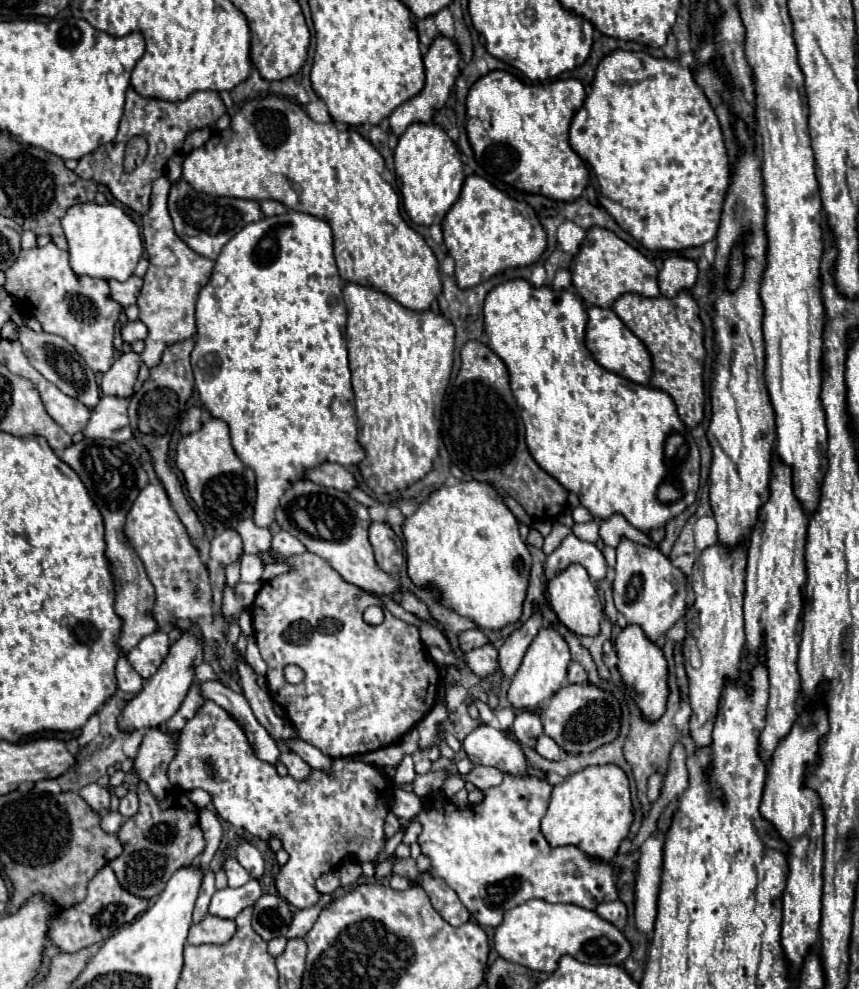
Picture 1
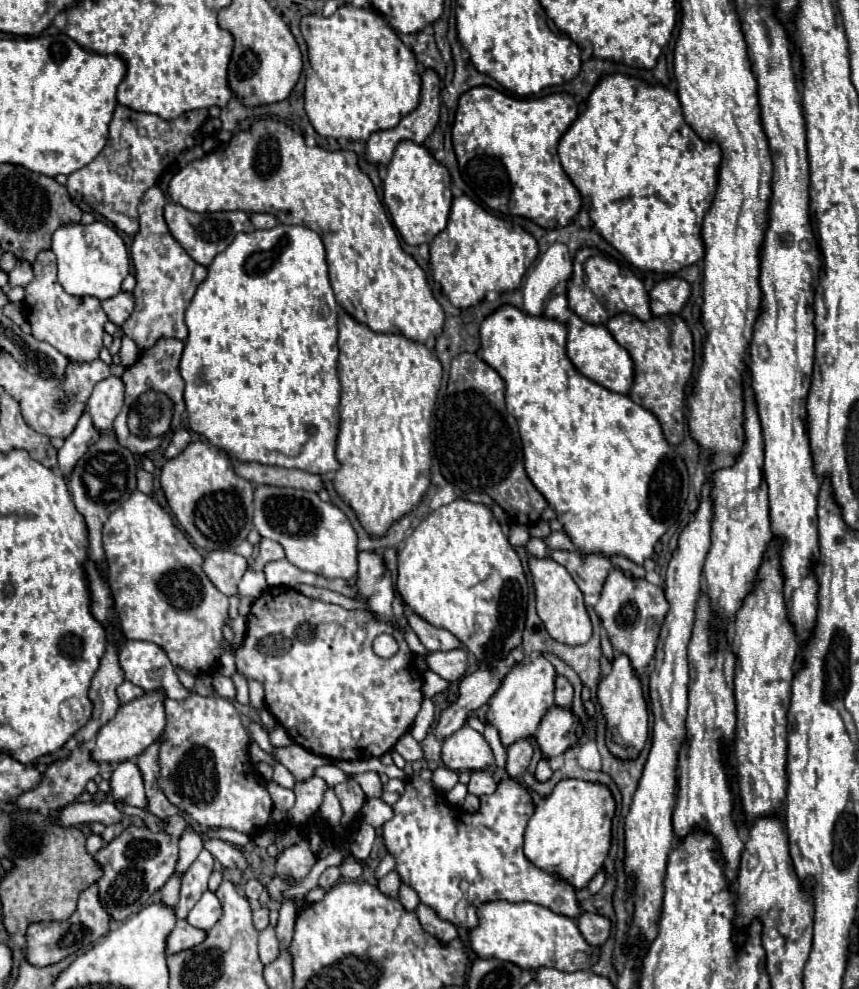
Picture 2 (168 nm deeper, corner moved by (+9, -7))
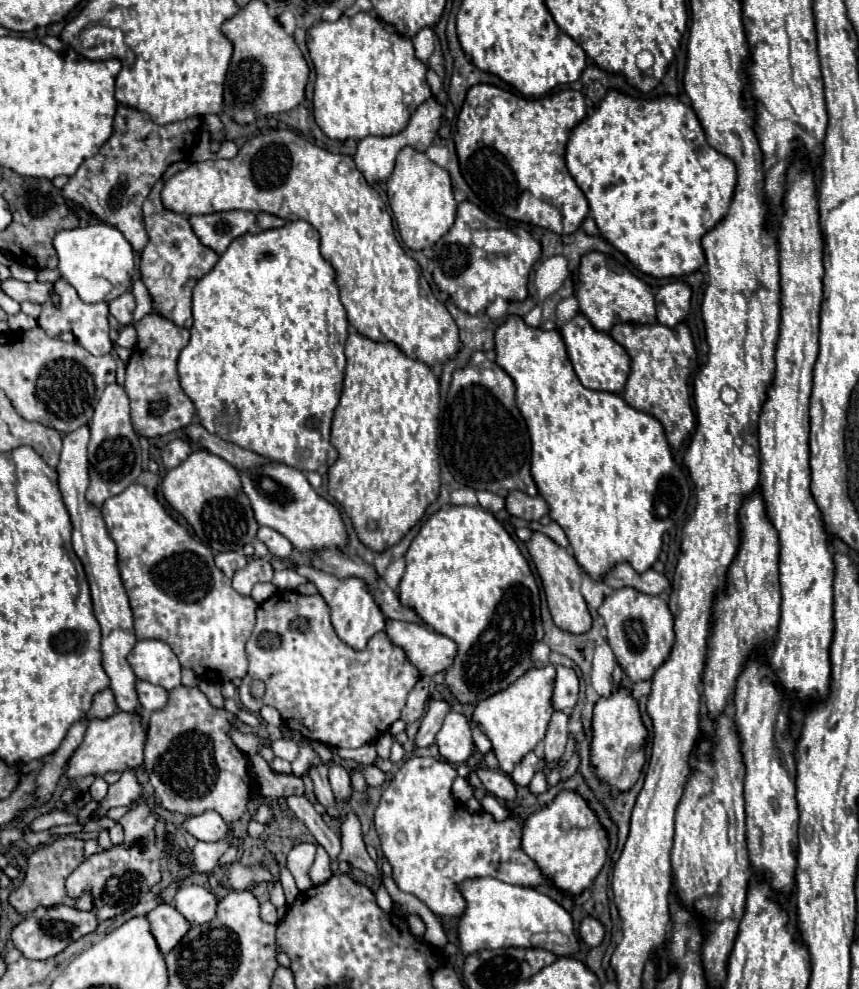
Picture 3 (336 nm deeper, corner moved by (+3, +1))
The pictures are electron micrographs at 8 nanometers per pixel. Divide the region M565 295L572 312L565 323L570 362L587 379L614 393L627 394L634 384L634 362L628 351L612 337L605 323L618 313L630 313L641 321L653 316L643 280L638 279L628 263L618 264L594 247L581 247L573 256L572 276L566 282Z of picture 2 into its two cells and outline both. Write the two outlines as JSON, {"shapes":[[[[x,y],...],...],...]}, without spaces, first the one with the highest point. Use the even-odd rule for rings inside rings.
{"shapes":[[[[581,247],[575,251],[572,276],[566,282],[565,295],[571,312],[593,325],[605,324],[618,313],[630,313],[641,321],[653,316],[649,293],[633,268],[628,263],[618,264],[594,247]]],[[[571,314],[567,319],[566,350],[570,362],[587,379],[592,379],[614,393],[627,394],[634,384],[634,362],[628,351],[612,337],[605,324],[593,325]]]]}

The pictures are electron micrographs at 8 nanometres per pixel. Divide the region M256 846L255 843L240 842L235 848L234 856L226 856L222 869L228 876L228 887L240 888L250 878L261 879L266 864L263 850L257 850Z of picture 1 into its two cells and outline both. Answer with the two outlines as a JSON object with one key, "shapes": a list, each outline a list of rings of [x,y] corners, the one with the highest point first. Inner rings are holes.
{"shapes":[[[[240,842],[233,857],[247,870],[250,878],[261,879],[266,864],[262,855],[263,850],[257,850],[256,846],[255,843]]],[[[227,855],[222,867],[228,876],[228,887],[230,888],[240,888],[250,879],[250,874],[233,856]]]]}

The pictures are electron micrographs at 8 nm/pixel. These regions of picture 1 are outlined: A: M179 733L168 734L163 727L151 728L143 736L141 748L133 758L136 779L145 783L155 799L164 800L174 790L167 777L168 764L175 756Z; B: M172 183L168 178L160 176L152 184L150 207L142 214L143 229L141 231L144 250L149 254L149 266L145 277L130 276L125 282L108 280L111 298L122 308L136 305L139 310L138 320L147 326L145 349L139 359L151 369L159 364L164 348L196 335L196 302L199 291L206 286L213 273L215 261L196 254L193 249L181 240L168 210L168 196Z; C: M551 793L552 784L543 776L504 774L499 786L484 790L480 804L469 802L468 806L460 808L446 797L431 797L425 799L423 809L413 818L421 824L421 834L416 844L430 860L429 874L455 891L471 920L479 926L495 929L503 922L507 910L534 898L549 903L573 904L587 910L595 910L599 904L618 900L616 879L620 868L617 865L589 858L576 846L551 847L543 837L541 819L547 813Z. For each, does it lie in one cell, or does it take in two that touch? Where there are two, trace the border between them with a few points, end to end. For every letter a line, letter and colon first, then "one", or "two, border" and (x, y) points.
A: one
B: two, border (142, 277), (140, 291), (135, 301), (136, 304)
C: one

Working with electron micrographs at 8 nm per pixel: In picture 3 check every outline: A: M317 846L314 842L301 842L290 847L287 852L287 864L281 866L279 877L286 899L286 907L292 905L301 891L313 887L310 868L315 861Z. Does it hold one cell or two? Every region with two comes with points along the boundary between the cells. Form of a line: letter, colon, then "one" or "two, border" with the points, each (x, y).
A: two, border (286, 865), (292, 878), (299, 891)

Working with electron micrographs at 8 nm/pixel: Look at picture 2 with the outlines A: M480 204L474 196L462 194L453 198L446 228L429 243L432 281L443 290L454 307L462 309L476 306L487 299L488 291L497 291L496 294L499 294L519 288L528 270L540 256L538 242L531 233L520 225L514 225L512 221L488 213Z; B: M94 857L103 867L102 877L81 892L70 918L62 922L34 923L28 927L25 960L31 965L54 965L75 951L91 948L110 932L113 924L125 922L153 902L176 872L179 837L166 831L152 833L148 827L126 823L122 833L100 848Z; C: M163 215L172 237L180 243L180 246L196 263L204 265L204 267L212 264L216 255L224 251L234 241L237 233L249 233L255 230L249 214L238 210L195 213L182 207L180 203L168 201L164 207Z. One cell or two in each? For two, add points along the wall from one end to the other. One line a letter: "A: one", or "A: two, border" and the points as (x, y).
A: one
B: two, border (97, 883), (99, 901), (109, 914), (112, 924)
C: one

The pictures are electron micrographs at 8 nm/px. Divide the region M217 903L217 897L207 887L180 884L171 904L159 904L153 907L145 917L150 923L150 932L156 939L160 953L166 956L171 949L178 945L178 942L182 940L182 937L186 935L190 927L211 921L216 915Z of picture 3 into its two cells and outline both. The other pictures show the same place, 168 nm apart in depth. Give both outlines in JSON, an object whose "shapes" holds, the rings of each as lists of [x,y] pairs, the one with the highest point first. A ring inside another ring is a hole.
{"shapes":[[[[180,884],[172,902],[192,926],[211,921],[216,915],[217,903],[217,897],[207,887],[193,884]]],[[[172,903],[153,907],[145,917],[150,923],[150,932],[156,939],[157,947],[164,956],[178,945],[192,927]]]]}

